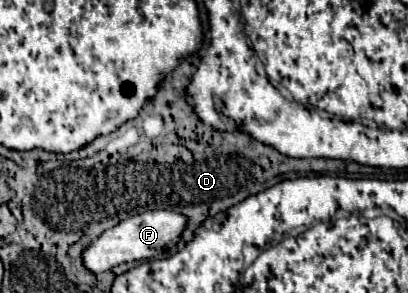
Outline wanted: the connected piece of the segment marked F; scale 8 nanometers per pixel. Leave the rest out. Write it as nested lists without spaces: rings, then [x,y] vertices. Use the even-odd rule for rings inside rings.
[[[152,210],[152,212],[132,216],[124,222],[120,222],[118,226],[106,230],[104,234],[100,234],[96,238],[96,242],[92,242],[92,246],[88,246],[88,250],[84,250],[84,254],[82,254],[84,268],[98,274],[98,272],[106,272],[124,262],[140,262],[140,260],[160,256],[176,246],[176,242],[180,240],[180,236],[184,232],[184,226],[186,226],[186,218],[182,214],[176,214],[170,210]]]

